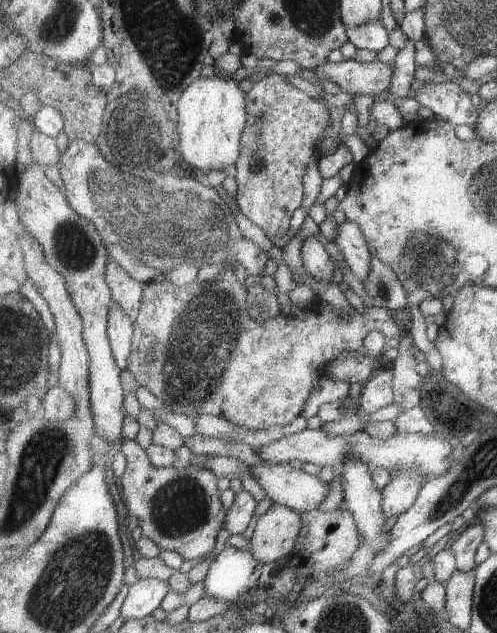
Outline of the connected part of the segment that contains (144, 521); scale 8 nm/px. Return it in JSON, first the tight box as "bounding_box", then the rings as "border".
{"bounding_box":[120,438,228,560],"border":[[[124,438],[120,446],[127,461],[124,473],[120,477],[120,491],[122,500],[130,515],[135,516],[142,535],[151,539],[159,548],[175,550],[183,560],[203,557],[210,559],[215,554],[217,536],[225,525],[228,511],[225,511],[221,503],[221,491],[217,488],[217,476],[209,469],[197,465],[157,467],[149,459],[147,450],[143,450],[133,439]]]}

